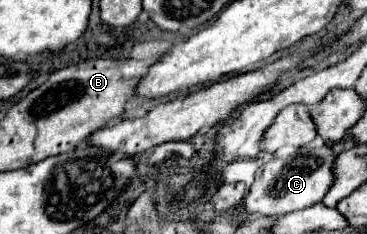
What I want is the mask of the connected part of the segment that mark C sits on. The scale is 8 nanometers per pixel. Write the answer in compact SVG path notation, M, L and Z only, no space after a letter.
M331 146L313 148L305 154L295 154L281 160L269 160L263 164L257 174L255 182L245 198L245 212L259 214L259 216L281 216L295 210L305 210L323 200L333 176L329 176L329 164L333 162Z

